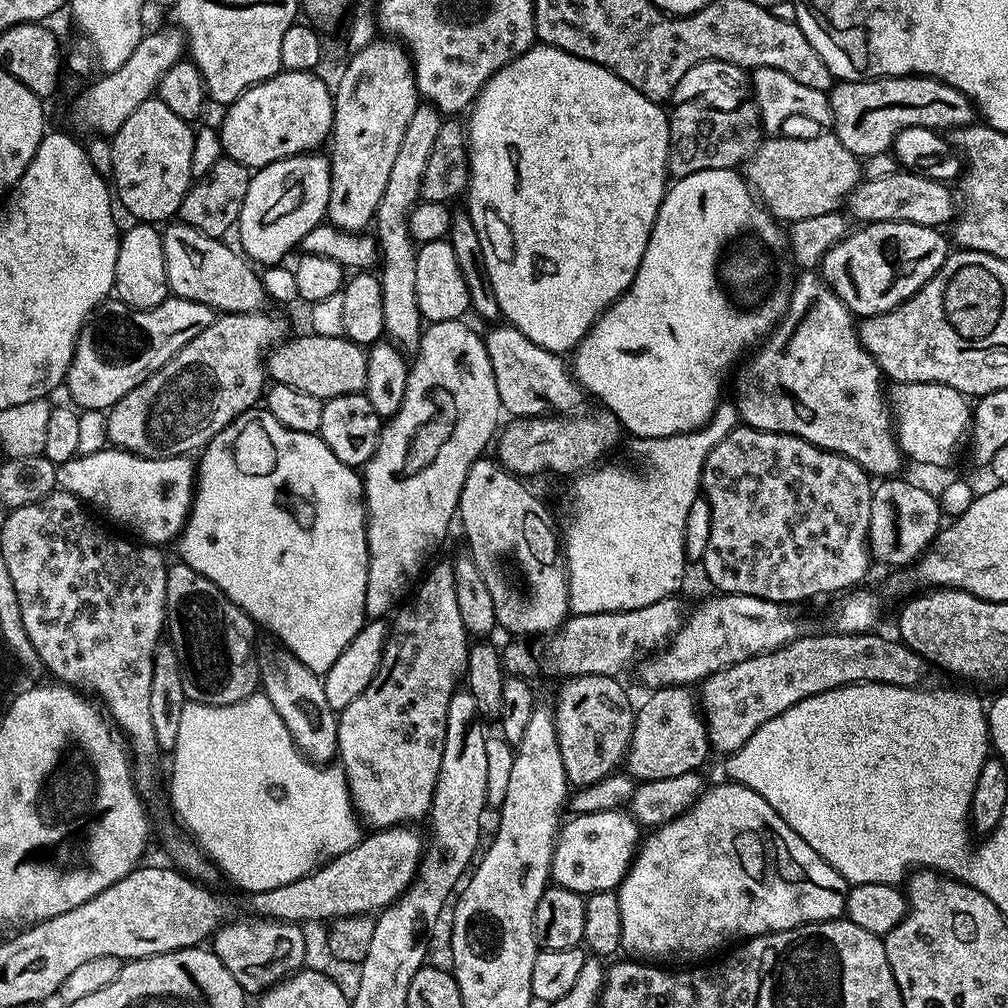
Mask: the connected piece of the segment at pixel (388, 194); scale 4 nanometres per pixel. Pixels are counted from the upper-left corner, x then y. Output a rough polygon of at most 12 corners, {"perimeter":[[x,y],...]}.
{"perimeter":[[417,103],[374,217],[384,331],[420,345],[408,215],[445,121]]}

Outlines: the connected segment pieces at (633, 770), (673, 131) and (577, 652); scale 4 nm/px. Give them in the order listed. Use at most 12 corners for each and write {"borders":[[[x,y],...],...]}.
{"borders":[[[691,687],[635,709],[626,772],[665,780],[703,769],[708,726]],[[677,104],[668,170],[736,170],[762,143],[760,116]],[[676,598],[569,615],[547,637],[559,678],[615,677],[667,645]]]}

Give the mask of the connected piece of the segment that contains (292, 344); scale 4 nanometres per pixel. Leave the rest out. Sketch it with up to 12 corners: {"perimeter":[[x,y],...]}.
{"perimeter":[[313,332],[269,351],[271,381],[323,401],[361,393],[367,351]]}

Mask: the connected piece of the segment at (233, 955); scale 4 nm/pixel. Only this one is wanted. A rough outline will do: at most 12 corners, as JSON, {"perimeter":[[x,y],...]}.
{"perimeter":[[285,920],[225,923],[210,948],[245,993],[305,967],[306,932]]}

